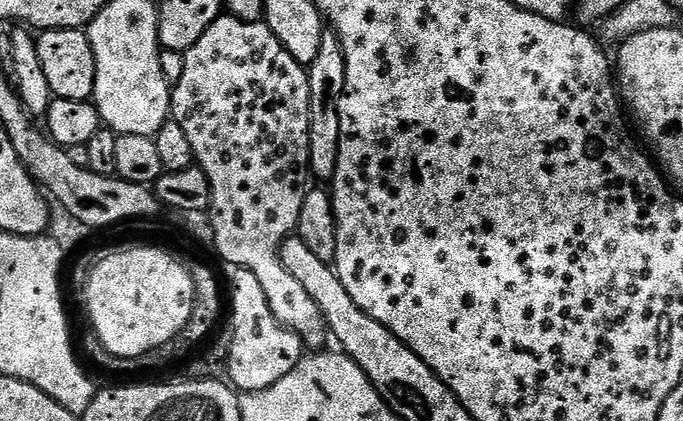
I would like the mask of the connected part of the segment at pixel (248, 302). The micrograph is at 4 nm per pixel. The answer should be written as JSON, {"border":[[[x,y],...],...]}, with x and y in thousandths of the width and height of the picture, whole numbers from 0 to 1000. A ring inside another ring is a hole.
{"border":[[[335,634],[334,675],[340,682],[340,713],[337,703],[337,732],[340,722],[340,798],[334,808],[334,881],[332,900],[337,905],[338,919],[347,933],[382,931],[395,917],[401,917],[401,907],[407,907],[413,898],[419,898],[419,888],[425,888],[425,879],[430,879],[430,869],[436,869],[448,843],[448,829],[442,803],[436,793],[430,793],[422,779],[416,779],[407,765],[407,755],[401,755],[398,734],[400,715],[395,698],[389,689],[384,689],[384,670],[378,670],[378,660],[366,641],[359,637]]]}

